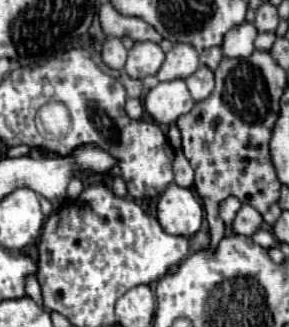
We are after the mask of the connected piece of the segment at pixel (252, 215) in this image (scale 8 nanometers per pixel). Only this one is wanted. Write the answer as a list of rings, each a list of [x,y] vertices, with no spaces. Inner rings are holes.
[[[242,205],[242,209],[236,213],[236,219],[234,219],[234,225],[232,225],[234,233],[252,237],[260,227],[262,227],[262,215],[254,207]]]

